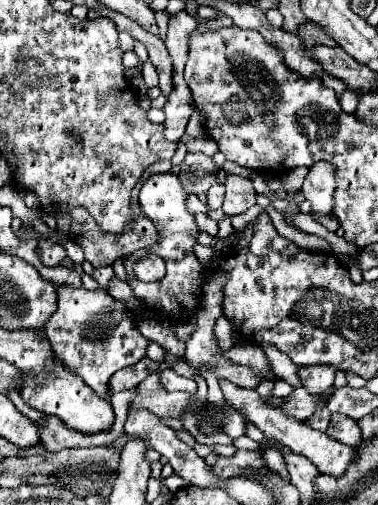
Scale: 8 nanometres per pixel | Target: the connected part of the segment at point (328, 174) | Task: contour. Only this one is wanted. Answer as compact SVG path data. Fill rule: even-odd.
M315 162L305 176L301 194L311 202L311 208L319 214L329 214L333 210L333 190L335 190L335 166L327 162Z

